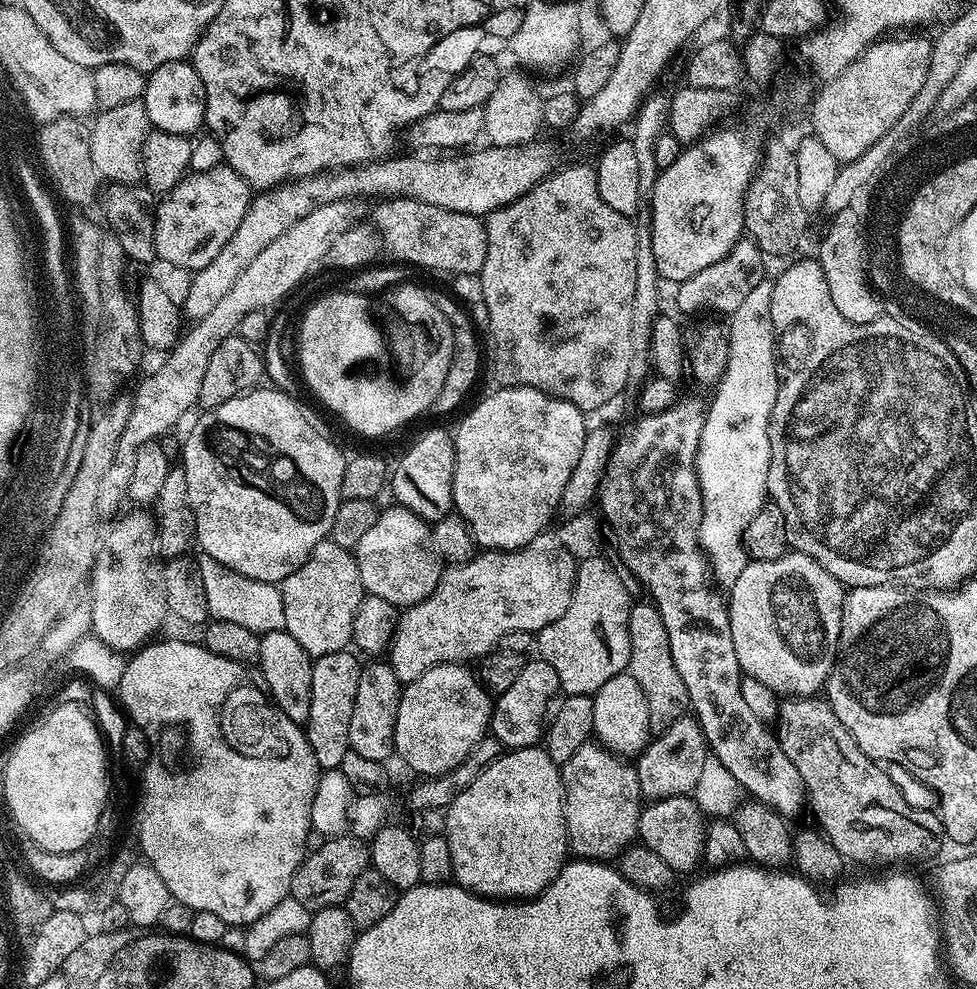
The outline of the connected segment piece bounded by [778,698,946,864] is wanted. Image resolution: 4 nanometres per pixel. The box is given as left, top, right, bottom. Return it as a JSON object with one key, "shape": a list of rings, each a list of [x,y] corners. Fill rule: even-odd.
{"shape":[[[788,698],[783,701],[784,705],[780,708],[780,728],[778,727],[778,739],[782,750],[786,754],[786,758],[790,758],[790,762],[794,762],[794,766],[798,770],[798,774],[802,774],[802,782],[806,793],[807,803],[810,805],[810,812],[816,815],[819,831],[827,836],[828,841],[834,846],[834,850],[838,850],[838,854],[843,856],[845,861],[856,864],[890,864],[896,860],[928,860],[940,848],[940,843],[945,843],[944,827],[940,821],[939,815],[935,811],[927,812],[924,808],[919,808],[916,804],[911,804],[906,797],[900,793],[900,788],[883,772],[881,765],[877,761],[864,753],[854,742],[854,738],[846,730],[846,726],[842,726],[842,722],[838,722],[838,718],[834,714],[834,710],[824,698]]]}

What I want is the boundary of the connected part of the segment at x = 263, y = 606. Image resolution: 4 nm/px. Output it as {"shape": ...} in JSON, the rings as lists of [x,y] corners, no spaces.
{"shape":[[[201,555],[199,562],[202,587],[206,590],[206,606],[212,620],[235,622],[238,626],[246,626],[246,630],[257,634],[285,631],[286,606],[282,602],[282,594],[277,585],[246,578],[206,555]]]}

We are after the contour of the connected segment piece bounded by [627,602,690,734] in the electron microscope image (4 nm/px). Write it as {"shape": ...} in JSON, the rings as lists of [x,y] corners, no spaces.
{"shape":[[[651,602],[633,603],[630,610],[630,662],[627,671],[642,686],[642,694],[646,694],[646,706],[650,710],[650,730],[653,734],[665,732],[668,727],[686,716],[688,703],[688,687],[682,678],[678,678],[678,670],[674,666],[674,658],[664,660],[670,653],[670,642],[666,634],[666,626],[662,626],[662,618],[655,604]]]}

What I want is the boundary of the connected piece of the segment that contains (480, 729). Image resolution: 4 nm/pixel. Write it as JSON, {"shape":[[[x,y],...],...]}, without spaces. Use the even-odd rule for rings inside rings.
{"shape":[[[439,664],[403,685],[392,743],[395,755],[400,755],[414,771],[421,772],[421,777],[453,772],[474,746],[489,735],[494,700],[466,665]]]}

